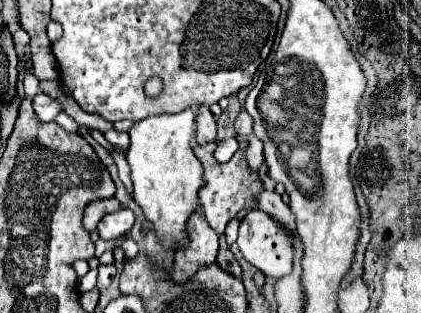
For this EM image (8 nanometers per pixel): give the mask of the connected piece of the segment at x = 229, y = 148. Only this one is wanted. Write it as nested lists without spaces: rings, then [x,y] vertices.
[[[230,136],[230,138],[224,138],[224,140],[218,144],[218,148],[216,148],[214,156],[216,156],[220,162],[228,162],[228,160],[232,158],[232,154],[234,154],[236,146],[238,146],[236,138],[232,138],[232,136]]]

